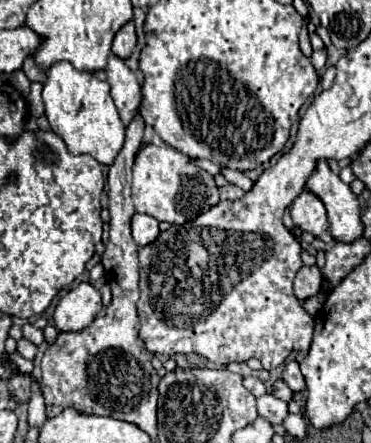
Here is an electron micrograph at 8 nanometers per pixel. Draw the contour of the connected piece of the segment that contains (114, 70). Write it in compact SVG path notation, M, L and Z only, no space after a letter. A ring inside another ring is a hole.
M117 55L109 57L105 73L107 73L107 83L111 85L111 97L117 105L121 121L127 125L133 119L135 111L139 109L141 85L135 73Z

